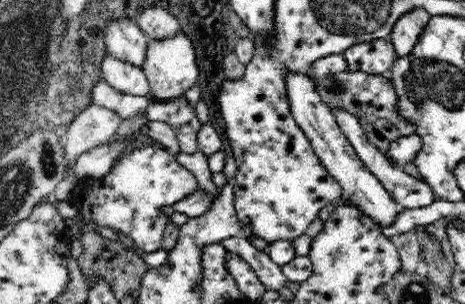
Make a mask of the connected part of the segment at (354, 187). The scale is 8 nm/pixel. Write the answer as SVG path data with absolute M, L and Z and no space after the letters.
M286 71L283 75L292 117L308 137L316 156L321 160L326 170L340 183L344 196L380 228L392 224L403 206L392 198L380 179L374 176L374 173L360 160L352 143L339 128L333 110L320 99L320 95L314 87L314 80L308 74L292 71Z

